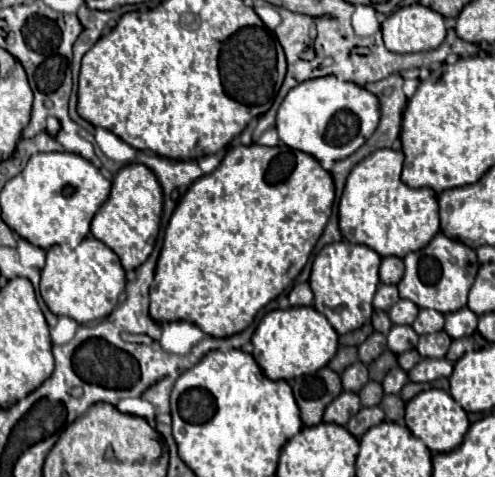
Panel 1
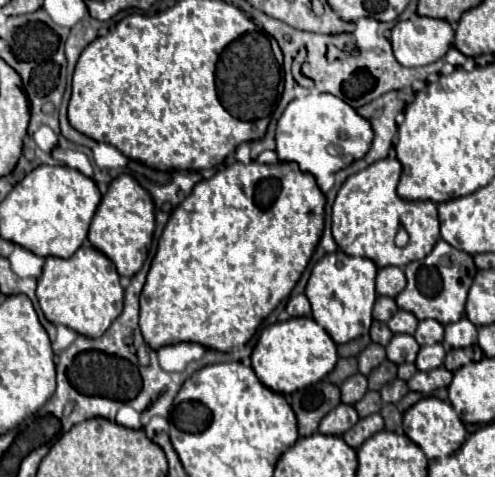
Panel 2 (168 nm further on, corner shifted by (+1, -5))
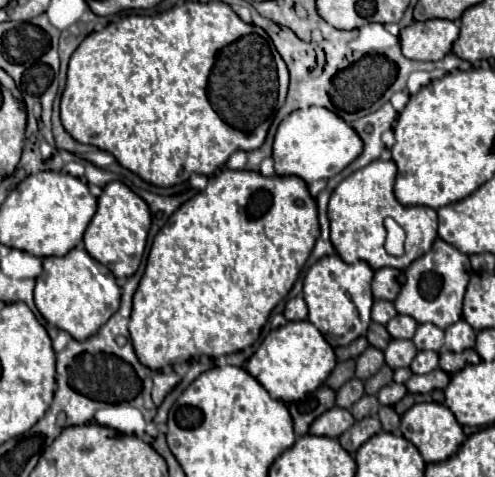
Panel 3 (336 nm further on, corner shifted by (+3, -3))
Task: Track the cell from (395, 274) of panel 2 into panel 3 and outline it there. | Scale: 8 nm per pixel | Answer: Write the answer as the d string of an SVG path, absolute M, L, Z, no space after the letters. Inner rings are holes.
M379 268L373 276L373 296L377 300L393 302L401 290L401 272L397 268Z

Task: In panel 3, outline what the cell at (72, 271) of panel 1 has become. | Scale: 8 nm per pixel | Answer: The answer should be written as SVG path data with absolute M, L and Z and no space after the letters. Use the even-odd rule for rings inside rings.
M73 248L61 258L43 258L43 272L35 286L35 306L49 324L69 332L75 340L93 336L119 310L119 298L121 288L113 272L87 250Z

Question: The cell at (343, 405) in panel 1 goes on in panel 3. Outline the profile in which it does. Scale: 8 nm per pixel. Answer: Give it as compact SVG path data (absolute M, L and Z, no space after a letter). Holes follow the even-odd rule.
M331 408L329 412L321 414L313 424L311 424L311 434L317 436L329 436L329 438L339 438L347 428L351 428L355 422L353 414L345 408Z

